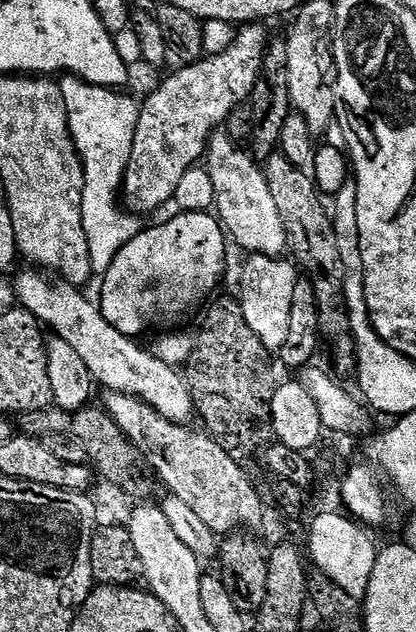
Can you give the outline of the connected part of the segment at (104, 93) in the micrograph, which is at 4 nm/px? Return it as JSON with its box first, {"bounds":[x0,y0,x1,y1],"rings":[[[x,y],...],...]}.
{"bounds":[59,75,143,277],"rings":[[[65,75],[59,83],[63,93],[63,105],[67,109],[67,125],[73,138],[75,149],[81,158],[81,164],[85,170],[85,184],[83,185],[83,205],[81,206],[81,220],[83,229],[87,233],[87,249],[91,253],[91,265],[93,275],[104,277],[107,269],[111,269],[111,261],[143,229],[143,223],[138,216],[128,210],[117,208],[119,192],[125,181],[125,170],[133,156],[133,142],[135,141],[135,129],[141,116],[141,108],[138,100],[133,100],[129,95],[121,95],[120,90],[112,87],[96,87],[78,79],[76,75]]]}

